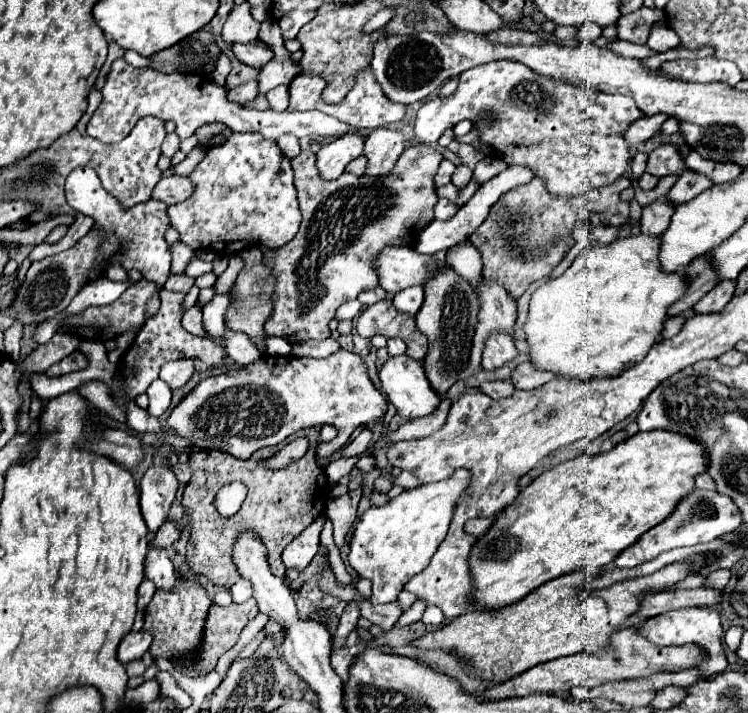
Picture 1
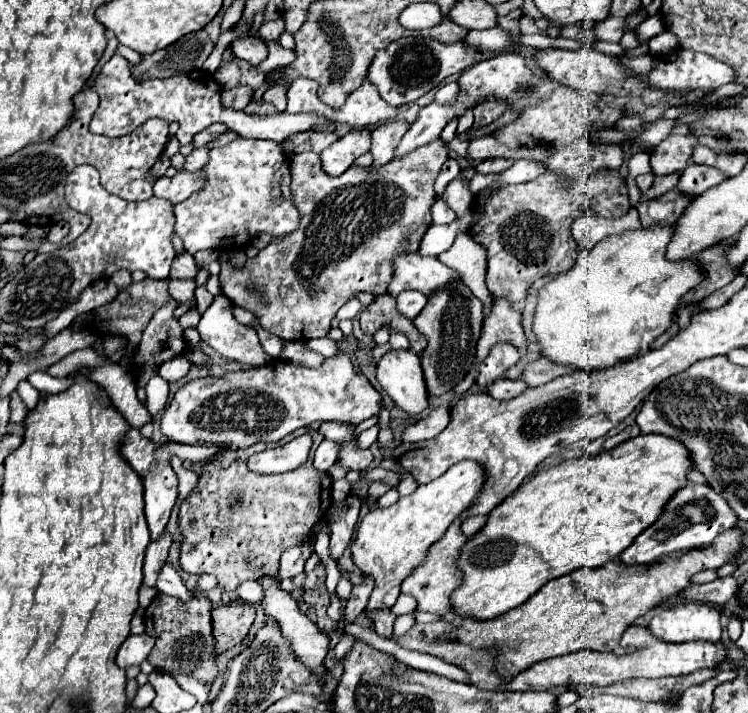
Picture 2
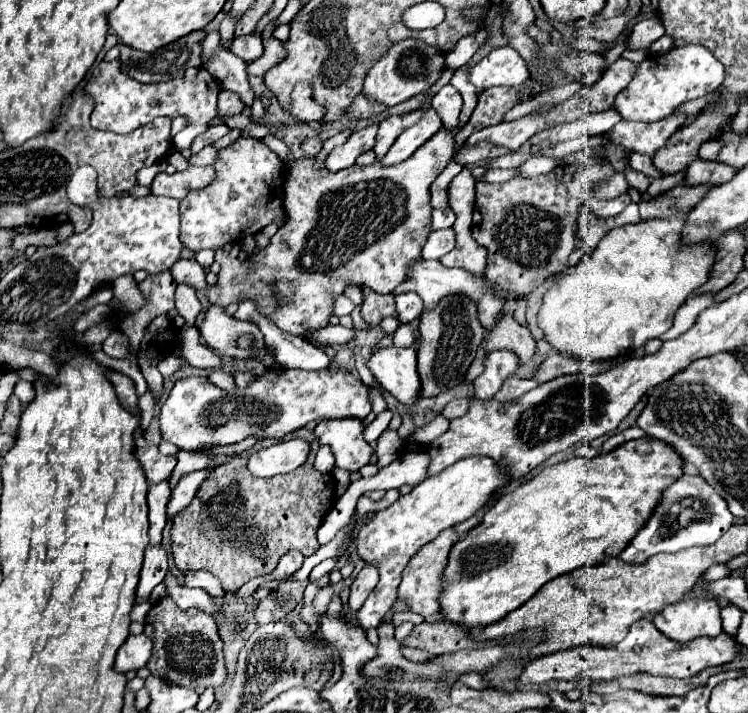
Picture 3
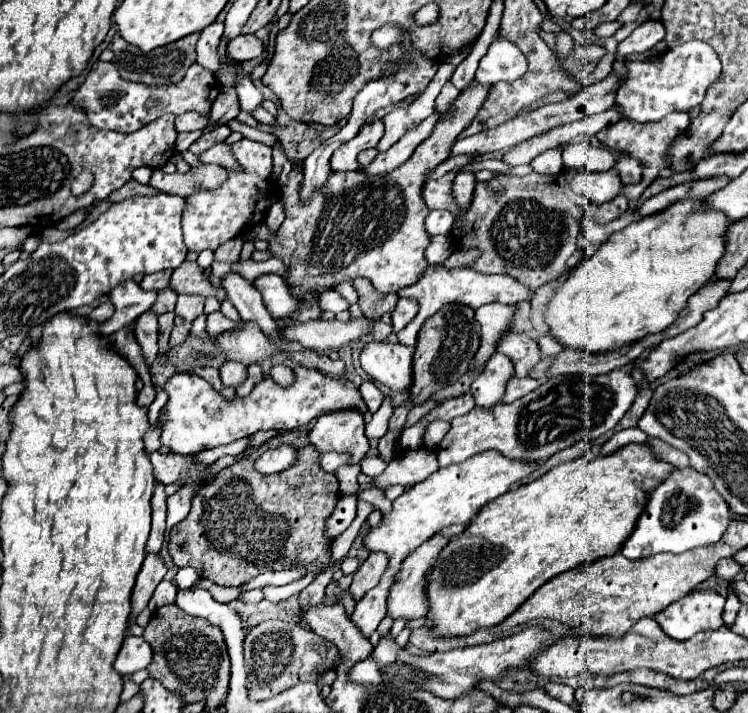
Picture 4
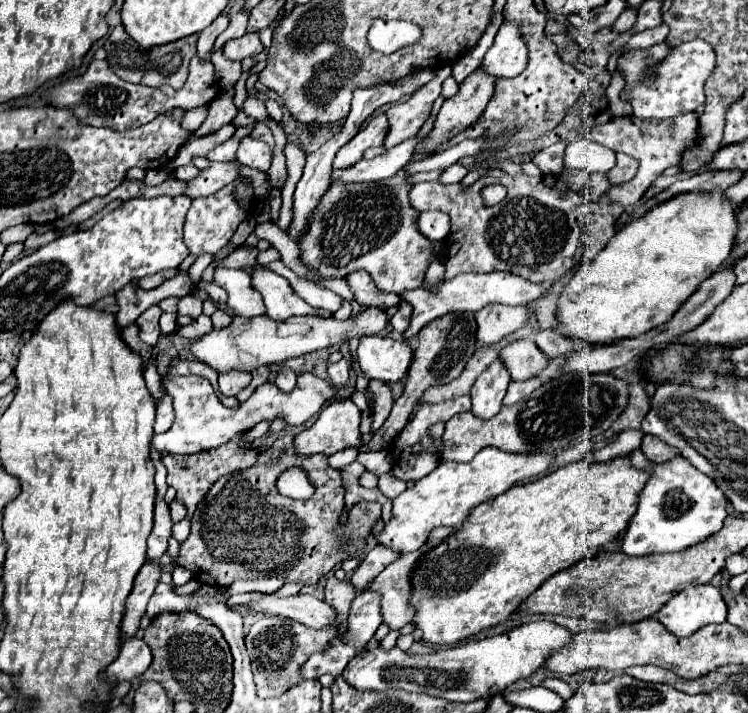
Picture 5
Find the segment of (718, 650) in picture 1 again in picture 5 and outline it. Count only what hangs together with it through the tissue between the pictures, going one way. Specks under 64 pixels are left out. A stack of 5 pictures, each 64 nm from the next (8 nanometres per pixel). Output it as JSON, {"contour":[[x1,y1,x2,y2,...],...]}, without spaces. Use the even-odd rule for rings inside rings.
{"contour":[[690,586,676,594,656,614,656,620,678,638,690,636,708,624,722,624,726,620,726,602,716,586]]}

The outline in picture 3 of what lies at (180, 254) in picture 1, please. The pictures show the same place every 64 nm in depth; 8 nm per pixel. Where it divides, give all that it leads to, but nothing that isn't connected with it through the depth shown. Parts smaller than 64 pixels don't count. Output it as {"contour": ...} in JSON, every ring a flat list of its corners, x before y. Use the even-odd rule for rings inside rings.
{"contour":[[442,128,438,134,434,134,434,138,430,138,430,142,426,142,426,146,420,146,406,162,400,162,396,166,382,166,374,162,364,168,350,166,346,170,332,174,326,168,318,166,314,158,294,160,292,166,288,168,284,186,286,190,284,208,290,214,290,218,286,226,282,226,272,236,270,244,258,254,252,254,246,262,238,260,240,242,228,243,216,250,215,261,221,266,220,280,212,288,206,284,204,270,194,258,190,260,180,258,171,268,174,282,186,282,188,286,194,286,194,290,204,290,210,302,222,302,222,306,238,304,244,298,252,298,262,316,270,318,280,330,294,336,302,336,302,328,320,330,328,326,328,320,334,314,334,300,340,294,344,294,346,286,360,286,360,288,366,286,378,294,390,294,394,286,398,286,406,276,406,266,410,266,410,262,416,262,420,258,422,246,426,244,426,238,432,230,430,184,452,160,454,134,458,130,460,128,456,128,454,132,446,132]]}

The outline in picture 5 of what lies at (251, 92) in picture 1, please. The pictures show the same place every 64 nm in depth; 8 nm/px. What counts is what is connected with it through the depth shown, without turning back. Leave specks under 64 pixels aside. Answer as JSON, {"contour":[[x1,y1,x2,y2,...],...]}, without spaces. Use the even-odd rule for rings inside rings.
{"contour":[[226,90,210,104,210,110,208,110,208,118,204,120,204,124,200,126,200,130,194,132,194,138,200,138,200,136,208,136,212,132,216,132,218,128,222,128,224,124,230,124,238,114,238,108,234,106,232,102,232,94,228,94]]}

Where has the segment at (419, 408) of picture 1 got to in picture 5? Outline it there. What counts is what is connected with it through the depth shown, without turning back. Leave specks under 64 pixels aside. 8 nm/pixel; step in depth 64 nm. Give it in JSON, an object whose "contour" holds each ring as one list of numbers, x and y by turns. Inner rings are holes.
{"contour":[[366,336,360,338,358,346,358,364,360,370,374,380,386,384,402,382,408,374,412,362,412,348,404,340]]}

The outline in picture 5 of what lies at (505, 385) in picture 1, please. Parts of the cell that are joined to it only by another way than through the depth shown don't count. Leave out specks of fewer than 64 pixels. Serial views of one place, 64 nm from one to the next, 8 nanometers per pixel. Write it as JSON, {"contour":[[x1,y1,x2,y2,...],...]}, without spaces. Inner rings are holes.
{"contour":[[528,378,528,380,522,380,522,382,510,382,508,386,508,392,504,396,504,404,510,406,510,404,516,404,518,400,522,400,524,396,530,396,542,382,538,378]]}

